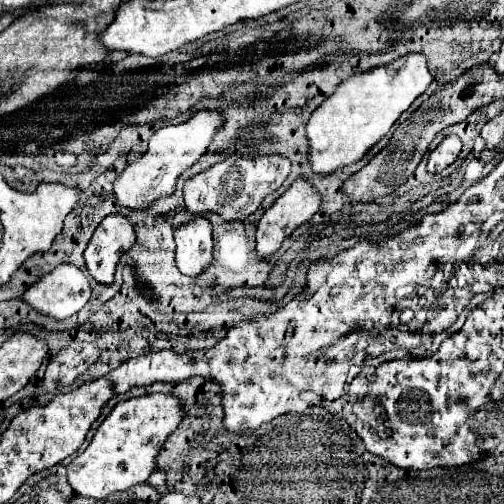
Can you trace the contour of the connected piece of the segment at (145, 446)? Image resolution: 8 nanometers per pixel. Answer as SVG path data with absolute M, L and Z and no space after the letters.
M148 394L116 404L112 414L102 422L102 426L98 426L88 450L68 466L68 482L74 492L92 498L108 498L114 492L142 484L146 476L156 470L160 446L164 446L168 436L174 432L174 426L180 426L184 420L182 406L180 398L170 394Z

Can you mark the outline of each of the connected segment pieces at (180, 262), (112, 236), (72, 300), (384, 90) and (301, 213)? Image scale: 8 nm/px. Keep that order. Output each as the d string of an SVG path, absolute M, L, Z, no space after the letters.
M204 216L182 224L176 232L176 266L186 276L202 274L214 260L212 256L212 224Z
M110 214L96 228L84 250L84 262L88 274L104 286L114 282L116 264L122 254L126 254L136 242L134 228L130 226L126 216Z
M60 264L50 274L32 284L22 300L36 312L54 320L64 320L82 310L90 298L88 278L72 264Z
M408 54L388 66L348 76L336 88L336 92L312 112L306 126L308 160L312 164L312 172L328 176L338 168L362 160L366 152L388 134L400 114L408 110L430 84L432 74L428 72L426 58L422 54Z
M296 180L260 218L258 222L258 230L256 230L256 258L258 260L268 260L284 242L284 238L288 238L298 226L302 226L304 222L308 222L320 208L320 194L316 194L316 190L306 182L306 180Z

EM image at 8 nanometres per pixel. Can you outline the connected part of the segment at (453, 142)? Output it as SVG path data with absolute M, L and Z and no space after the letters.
M446 136L438 144L438 148L432 150L428 156L428 166L426 166L428 174L438 174L444 168L448 168L460 156L460 152L462 152L460 138L458 136Z

